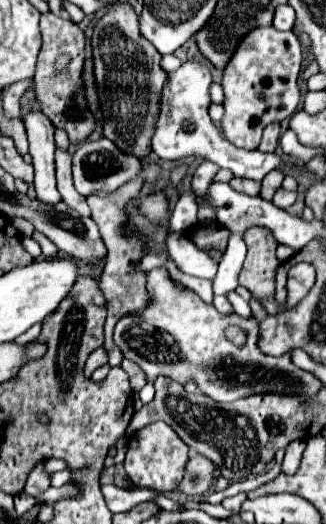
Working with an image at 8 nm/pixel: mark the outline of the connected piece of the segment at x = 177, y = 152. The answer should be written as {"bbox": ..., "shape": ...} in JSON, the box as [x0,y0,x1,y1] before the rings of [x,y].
{"bbox":[151,61,281,181],"shape":[[[187,61],[179,69],[167,73],[167,81],[163,85],[163,97],[159,105],[159,119],[155,123],[155,133],[151,137],[151,149],[165,161],[185,159],[189,155],[201,155],[215,165],[233,171],[235,177],[249,177],[261,181],[271,169],[279,169],[281,159],[275,153],[261,153],[261,151],[243,151],[235,149],[227,139],[219,133],[209,117],[209,85],[211,73],[205,65]]]}

